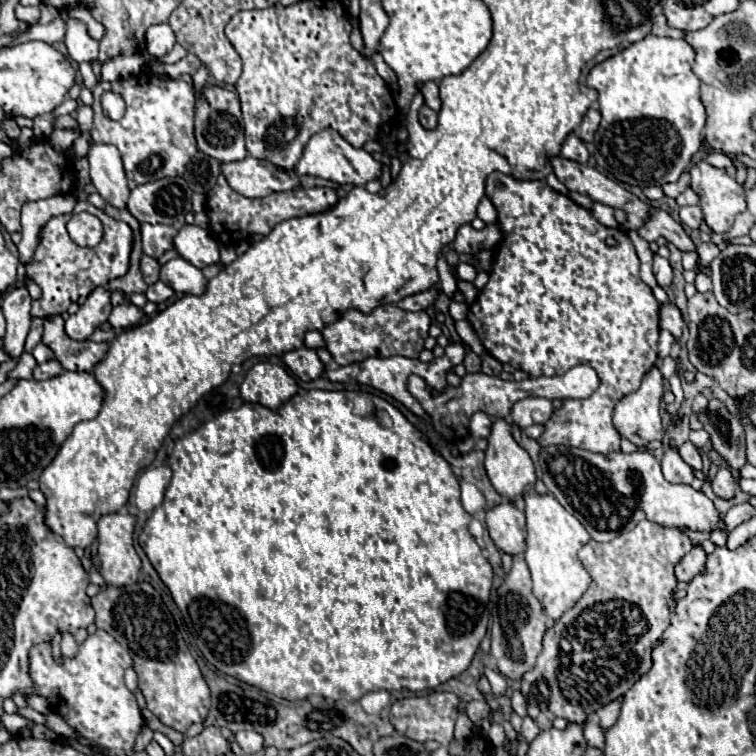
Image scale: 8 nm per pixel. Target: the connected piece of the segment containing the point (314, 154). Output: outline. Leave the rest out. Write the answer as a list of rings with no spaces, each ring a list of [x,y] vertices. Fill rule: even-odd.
[[[322,130],[310,138],[302,158],[296,164],[296,172],[302,176],[320,176],[338,184],[354,184],[364,186],[370,180],[378,180],[382,176],[382,162],[368,154],[364,148],[350,146],[338,132]]]

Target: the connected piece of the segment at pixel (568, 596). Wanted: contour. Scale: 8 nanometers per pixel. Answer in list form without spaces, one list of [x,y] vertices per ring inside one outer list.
[[[526,492],[526,522],[528,522],[528,540],[526,540],[526,564],[534,582],[534,596],[542,602],[544,614],[550,622],[556,622],[566,610],[570,610],[590,586],[590,574],[582,568],[578,560],[578,550],[590,540],[586,528],[554,498],[540,496],[538,492]]]

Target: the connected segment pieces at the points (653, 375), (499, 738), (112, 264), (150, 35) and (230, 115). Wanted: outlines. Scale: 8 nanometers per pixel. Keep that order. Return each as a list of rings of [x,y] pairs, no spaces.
[[[654,366],[644,376],[642,386],[624,396],[614,408],[614,426],[636,446],[646,446],[652,440],[664,438],[664,428],[660,422],[660,400],[662,400],[662,374]]]
[[[492,724],[486,739],[495,747],[502,746],[505,742],[505,731],[502,725]]]
[[[77,201],[73,214],[90,212],[102,222],[104,236],[98,246],[94,248],[80,248],[66,230],[68,214],[52,218],[40,234],[40,244],[36,248],[34,260],[26,266],[26,274],[42,288],[42,298],[32,302],[32,316],[52,316],[52,314],[64,314],[72,302],[76,302],[80,296],[88,296],[96,286],[108,286],[112,278],[124,276],[128,272],[130,262],[130,250],[132,250],[132,230],[128,224],[118,222],[110,218],[104,210],[92,208],[88,201]]]
[[[156,24],[156,26],[148,28],[148,32],[146,32],[148,54],[162,58],[162,56],[166,56],[166,52],[170,52],[170,48],[174,44],[176,44],[176,38],[168,24]]]
[[[206,86],[204,98],[196,102],[196,142],[198,150],[220,160],[220,162],[236,162],[248,156],[242,134],[242,112],[238,94],[220,86]]]

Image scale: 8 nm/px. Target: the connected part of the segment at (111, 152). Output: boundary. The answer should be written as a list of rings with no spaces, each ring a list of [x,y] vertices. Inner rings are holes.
[[[92,144],[88,152],[88,160],[90,160],[92,184],[96,186],[98,194],[114,208],[126,210],[130,188],[118,148],[108,144]]]

